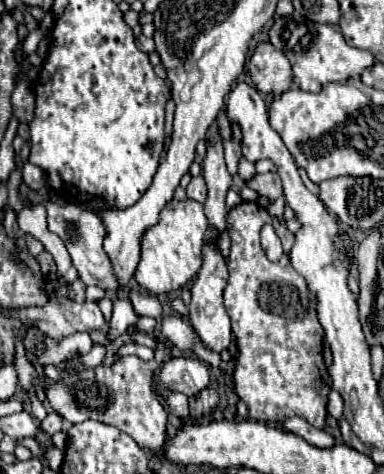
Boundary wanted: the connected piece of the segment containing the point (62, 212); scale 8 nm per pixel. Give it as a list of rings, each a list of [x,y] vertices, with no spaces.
[[[48,203],[46,215],[48,215],[48,229],[64,241],[64,245],[72,257],[72,263],[78,269],[80,279],[86,285],[98,285],[102,289],[118,289],[118,281],[114,281],[110,259],[106,257],[106,253],[102,249],[106,231],[104,231],[100,217],[92,211],[82,209],[80,205],[54,205],[54,203]]]

